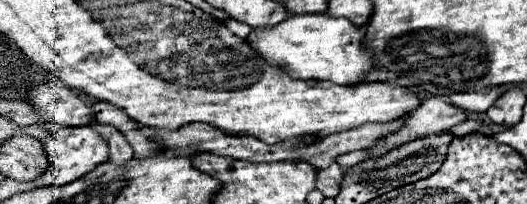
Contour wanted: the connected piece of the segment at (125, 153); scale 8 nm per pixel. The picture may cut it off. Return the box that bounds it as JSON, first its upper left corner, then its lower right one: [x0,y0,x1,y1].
[90,121,132,165]

